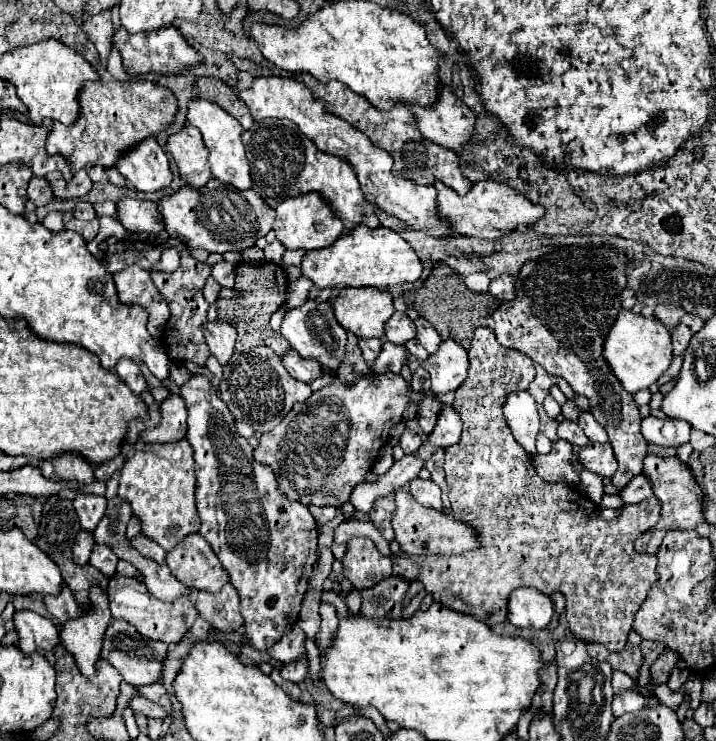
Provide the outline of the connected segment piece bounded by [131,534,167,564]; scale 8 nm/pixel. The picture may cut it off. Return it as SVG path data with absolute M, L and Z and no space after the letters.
M137 534L135 538L131 538L131 546L141 552L145 558L151 558L159 564L165 564L167 552L157 542L151 542L151 538L143 538L143 534Z

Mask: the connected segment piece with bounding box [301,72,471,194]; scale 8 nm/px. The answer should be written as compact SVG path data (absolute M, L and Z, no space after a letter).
M303 72L301 78L311 88L313 96L321 98L325 102L327 112L337 114L343 120L347 120L349 124L353 124L355 128L365 132L375 146L387 150L393 156L393 160L395 160L393 162L393 174L395 176L403 176L403 178L413 180L417 184L431 184L435 180L441 180L443 184L453 188L457 194L469 192L471 182L465 180L465 176L461 174L459 160L457 160L455 152L451 152L443 146L435 146L435 142L427 142L427 138L423 138L423 134L417 130L413 114L405 106L395 106L395 110L391 110L391 112L385 112L385 110L379 112L379 110L375 110L375 106L371 106L371 102L367 102L367 98L353 94L339 80L331 80L331 82L323 84L315 76L311 76L309 72Z

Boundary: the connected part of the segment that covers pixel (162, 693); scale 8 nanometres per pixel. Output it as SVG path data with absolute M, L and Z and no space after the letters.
M155 682L153 686L137 686L137 692L145 698L149 698L155 704L161 704L167 712L171 712L171 702L167 698L167 690L163 688L161 682Z

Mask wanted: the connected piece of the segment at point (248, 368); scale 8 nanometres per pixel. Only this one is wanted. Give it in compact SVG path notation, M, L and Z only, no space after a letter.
M257 346L247 352L235 352L231 356L231 362L223 366L219 392L227 402L233 418L249 422L259 434L273 430L295 402L303 402L311 396L309 384L291 378L283 368L281 358L267 346Z

